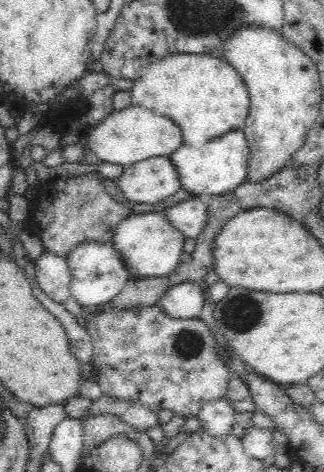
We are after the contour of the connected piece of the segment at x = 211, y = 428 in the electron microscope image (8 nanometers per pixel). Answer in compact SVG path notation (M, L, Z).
M221 398L203 404L197 416L203 429L215 437L225 437L231 434L235 412L231 402Z

